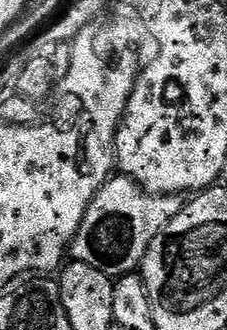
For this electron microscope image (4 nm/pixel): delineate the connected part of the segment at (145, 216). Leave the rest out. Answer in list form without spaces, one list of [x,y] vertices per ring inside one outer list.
[[[111,176],[92,199],[70,242],[69,256],[80,263],[96,267],[111,279],[133,274],[141,266],[156,235],[162,233],[162,228],[177,217],[183,207],[183,202],[177,196],[160,197],[141,189],[131,177]]]

